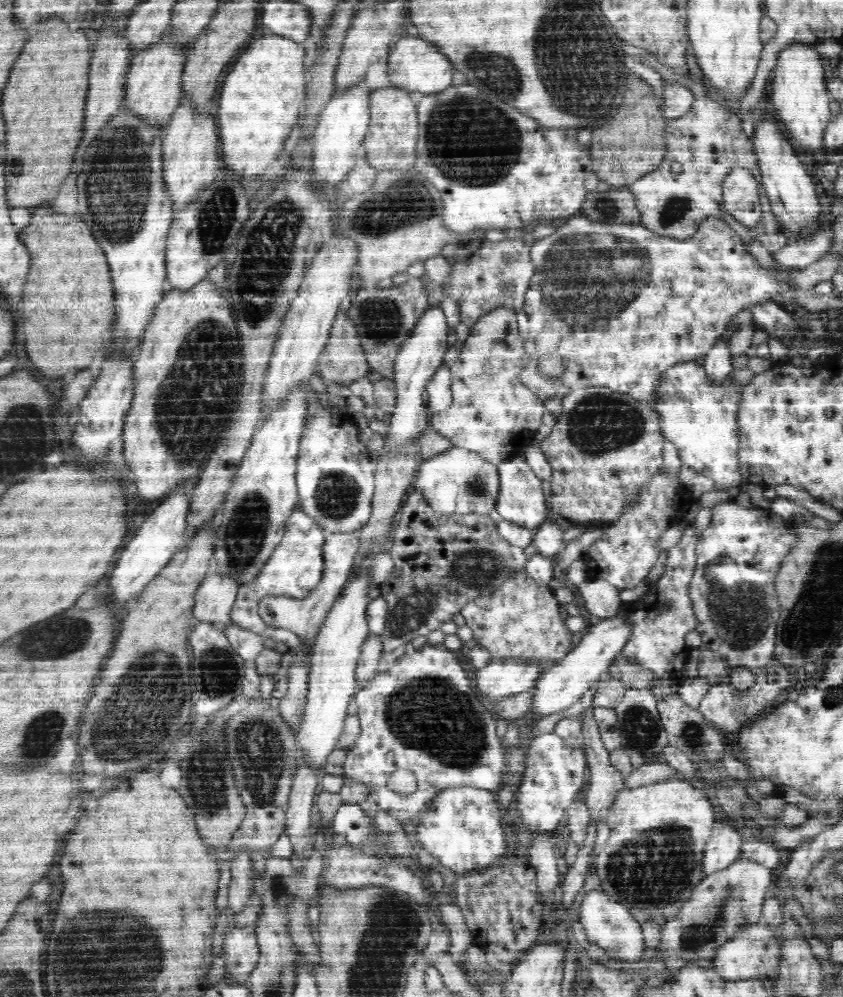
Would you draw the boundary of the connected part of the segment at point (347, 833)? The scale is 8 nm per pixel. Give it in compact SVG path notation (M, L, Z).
M344 804L336 811L333 829L344 835L348 842L359 843L375 833L372 816L368 816L359 805Z

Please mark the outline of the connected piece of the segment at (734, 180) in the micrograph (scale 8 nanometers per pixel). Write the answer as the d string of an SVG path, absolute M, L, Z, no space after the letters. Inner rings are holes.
M745 168L733 169L723 184L725 211L748 229L759 228L763 209L758 184Z

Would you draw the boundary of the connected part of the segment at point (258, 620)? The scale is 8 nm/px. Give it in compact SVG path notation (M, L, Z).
M300 504L292 509L286 522L284 536L280 544L273 550L272 555L259 570L252 582L241 586L237 591L237 597L230 611L231 623L240 628L251 630L259 634L263 639L272 638L275 641L284 642L289 650L302 651L307 648L307 642L300 634L294 631L276 628L267 625L259 615L259 602L264 596L292 596L296 599L305 599L319 586L324 578L325 558L323 555L323 544L327 534L319 526L316 519L312 519Z

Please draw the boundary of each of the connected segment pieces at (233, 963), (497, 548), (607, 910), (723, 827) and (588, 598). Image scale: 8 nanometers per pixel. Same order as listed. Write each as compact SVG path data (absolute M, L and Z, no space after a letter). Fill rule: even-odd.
M255 925L234 927L224 940L225 968L230 976L246 976L258 965L260 950L254 928Z
M416 490L406 498L404 506L399 511L400 522L394 530L394 538L389 541L387 547L387 552L395 563L394 572L385 582L378 585L381 597L388 605L386 624L381 635L385 664L388 663L395 648L405 646L417 636L426 636L432 630L438 630L440 625L450 621L468 602L491 596L504 585L504 582L512 578L512 574L525 572L524 568L528 561L523 548L513 546L500 537L495 517L442 516L429 508Z
M600 888L588 891L579 907L579 922L586 930L588 942L602 946L606 952L609 952L610 960L618 960L618 962L636 962L640 960L640 956L646 952L644 945L644 937L642 937L641 924L634 918L630 909L624 908L624 912L620 912L620 905ZM614 906L618 906L618 910L614 912Z
M716 821L712 828L712 838L704 852L704 870L708 870L710 875L724 870L732 861L739 858L742 842L744 838L736 828Z
M605 579L587 580L577 586L580 596L584 599L585 609L594 620L614 617L614 614L622 608L619 589Z

